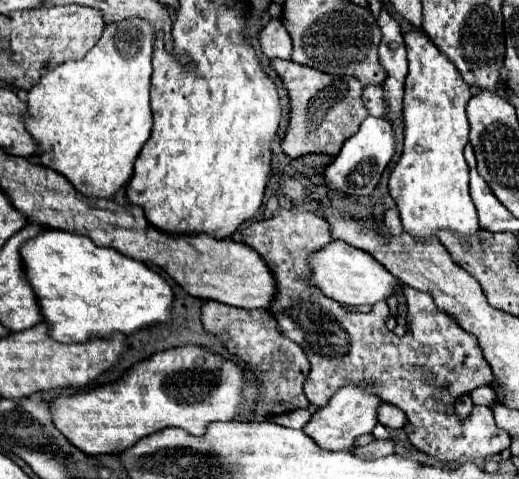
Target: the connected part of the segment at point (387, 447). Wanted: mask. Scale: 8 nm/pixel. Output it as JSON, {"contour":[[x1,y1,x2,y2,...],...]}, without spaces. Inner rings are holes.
{"contour":[[373,440,367,446,353,448,353,452,355,454,361,454,367,460,375,460,375,458,383,458,383,456,393,454,395,452,395,442,393,440]]}

